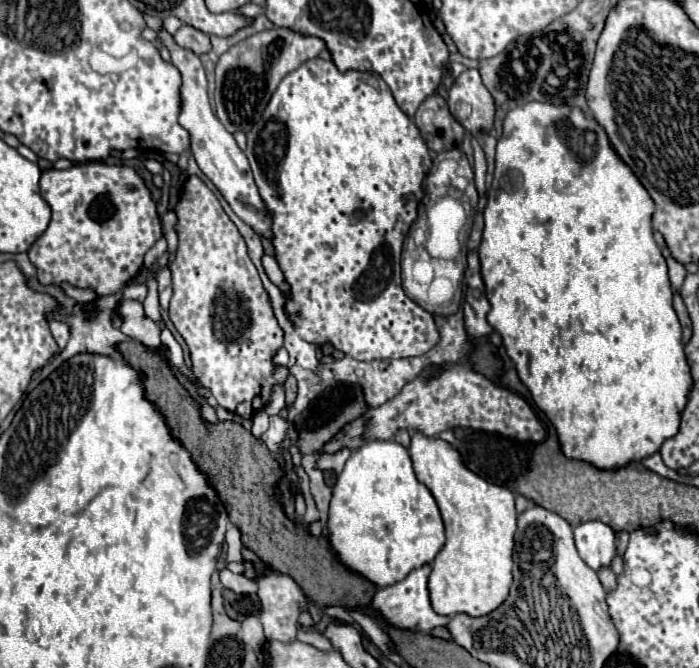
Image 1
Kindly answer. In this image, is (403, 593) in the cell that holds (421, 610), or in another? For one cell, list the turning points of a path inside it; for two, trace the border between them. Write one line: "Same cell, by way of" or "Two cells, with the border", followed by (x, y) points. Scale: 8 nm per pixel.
Same cell, by way of (420, 613), (412, 611)

